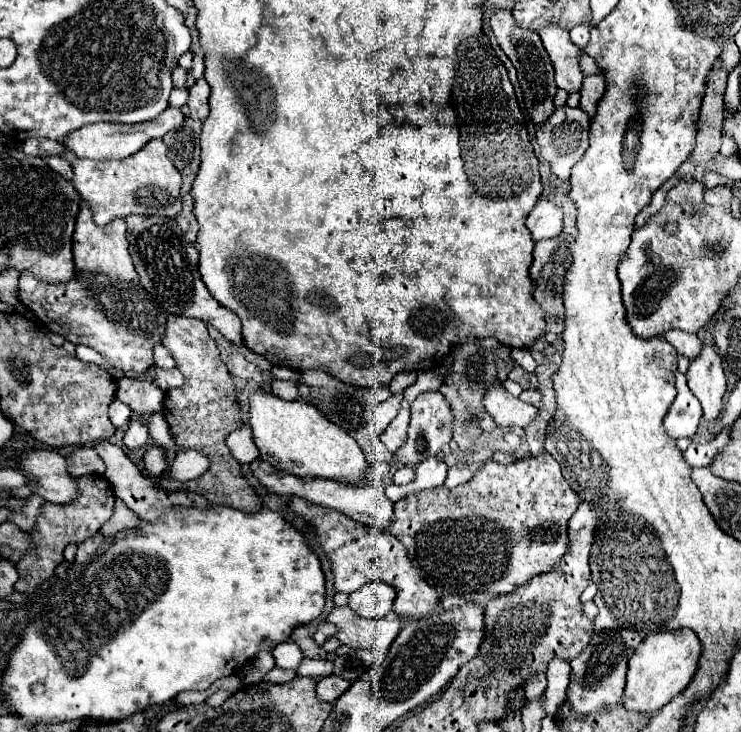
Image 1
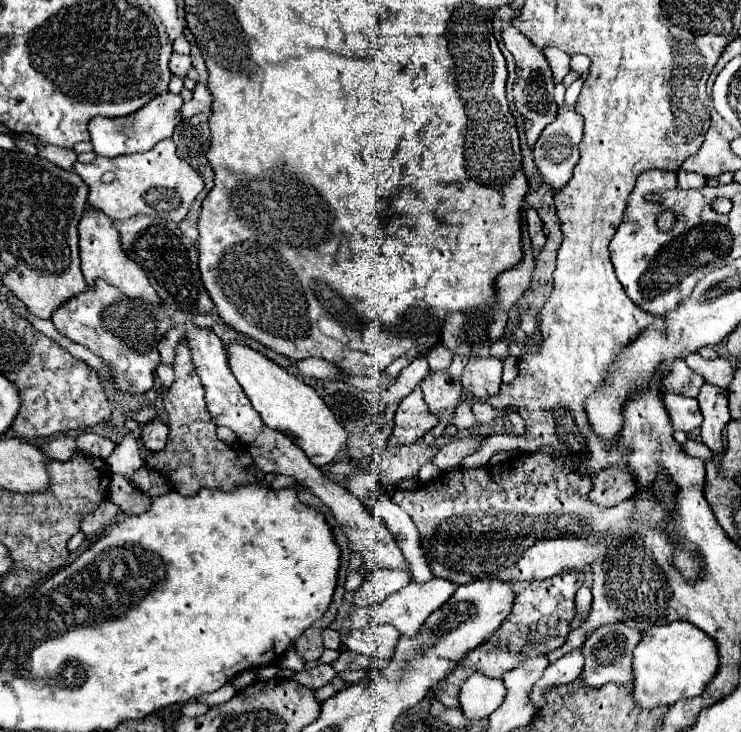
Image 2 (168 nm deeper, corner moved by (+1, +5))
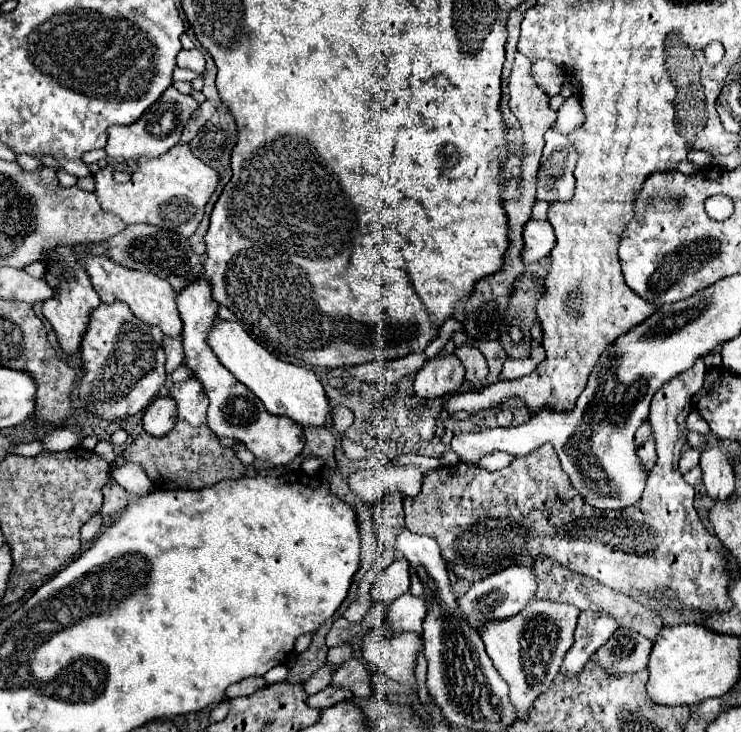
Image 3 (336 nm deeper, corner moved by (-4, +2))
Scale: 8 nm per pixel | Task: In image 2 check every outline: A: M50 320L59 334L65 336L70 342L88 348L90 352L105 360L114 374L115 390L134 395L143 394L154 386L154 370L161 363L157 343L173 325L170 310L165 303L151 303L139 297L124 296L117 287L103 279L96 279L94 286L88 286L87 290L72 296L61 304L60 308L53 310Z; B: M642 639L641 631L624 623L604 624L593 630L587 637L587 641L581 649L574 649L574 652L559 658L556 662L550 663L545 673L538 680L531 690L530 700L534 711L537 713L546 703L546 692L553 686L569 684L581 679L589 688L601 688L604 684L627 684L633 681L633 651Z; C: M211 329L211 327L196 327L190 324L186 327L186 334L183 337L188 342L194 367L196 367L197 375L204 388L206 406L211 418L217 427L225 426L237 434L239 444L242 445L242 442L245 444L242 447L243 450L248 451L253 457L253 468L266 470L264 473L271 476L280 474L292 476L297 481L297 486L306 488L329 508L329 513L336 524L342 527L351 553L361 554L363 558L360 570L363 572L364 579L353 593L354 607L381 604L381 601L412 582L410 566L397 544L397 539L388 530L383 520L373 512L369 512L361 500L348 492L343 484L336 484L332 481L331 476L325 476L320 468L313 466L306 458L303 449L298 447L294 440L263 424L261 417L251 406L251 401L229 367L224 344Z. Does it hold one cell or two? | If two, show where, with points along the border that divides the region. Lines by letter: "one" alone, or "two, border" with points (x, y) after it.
A: one
B: two, border (580, 649), (583, 659), (580, 678)
C: two, border (409, 573), (402, 569), (382, 568), (374, 569), (363, 575)

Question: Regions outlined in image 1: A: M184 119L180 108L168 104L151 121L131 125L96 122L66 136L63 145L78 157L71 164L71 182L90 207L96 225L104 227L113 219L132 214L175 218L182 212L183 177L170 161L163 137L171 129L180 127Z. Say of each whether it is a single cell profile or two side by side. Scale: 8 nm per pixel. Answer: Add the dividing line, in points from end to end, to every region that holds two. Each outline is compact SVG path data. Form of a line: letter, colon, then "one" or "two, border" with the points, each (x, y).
A: two, border (162, 138), (152, 139), (137, 152), (123, 158), (106, 160), (78, 158)

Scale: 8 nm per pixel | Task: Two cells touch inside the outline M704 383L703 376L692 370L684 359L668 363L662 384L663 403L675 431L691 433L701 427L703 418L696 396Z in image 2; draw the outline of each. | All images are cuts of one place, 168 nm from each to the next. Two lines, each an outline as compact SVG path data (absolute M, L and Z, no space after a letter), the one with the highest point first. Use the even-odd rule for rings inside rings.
M677 358L668 363L662 390L664 393L674 392L688 397L696 397L704 383L703 376L692 370L684 359Z
M664 393L663 403L669 413L675 431L691 433L701 427L703 418L696 397L688 397L681 393Z

